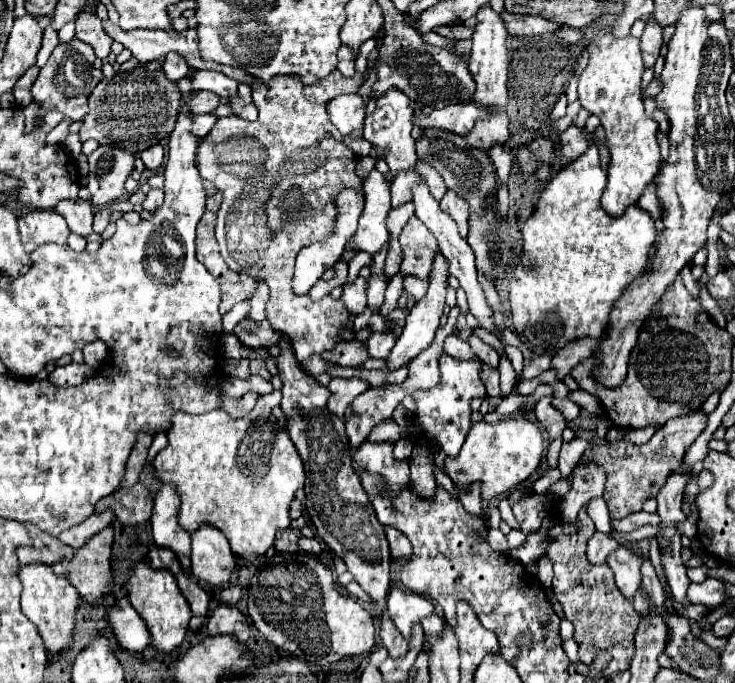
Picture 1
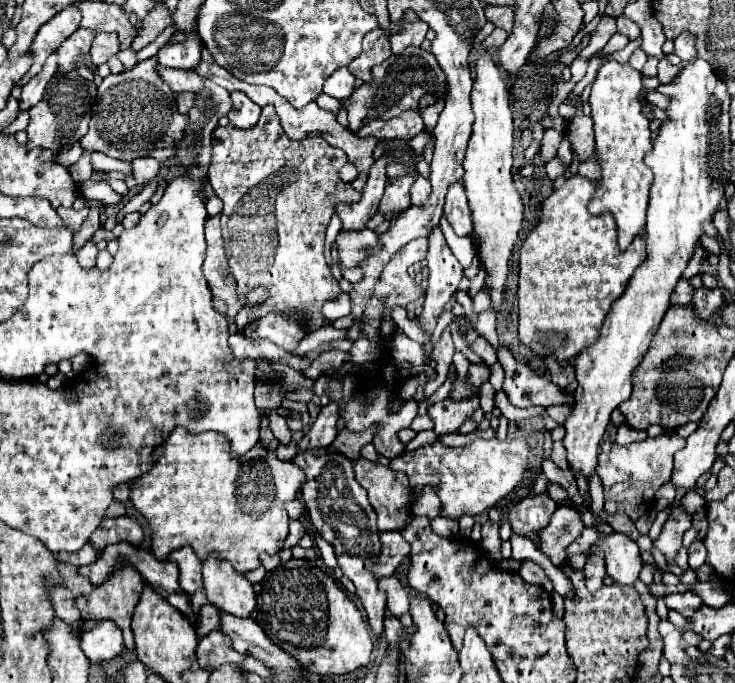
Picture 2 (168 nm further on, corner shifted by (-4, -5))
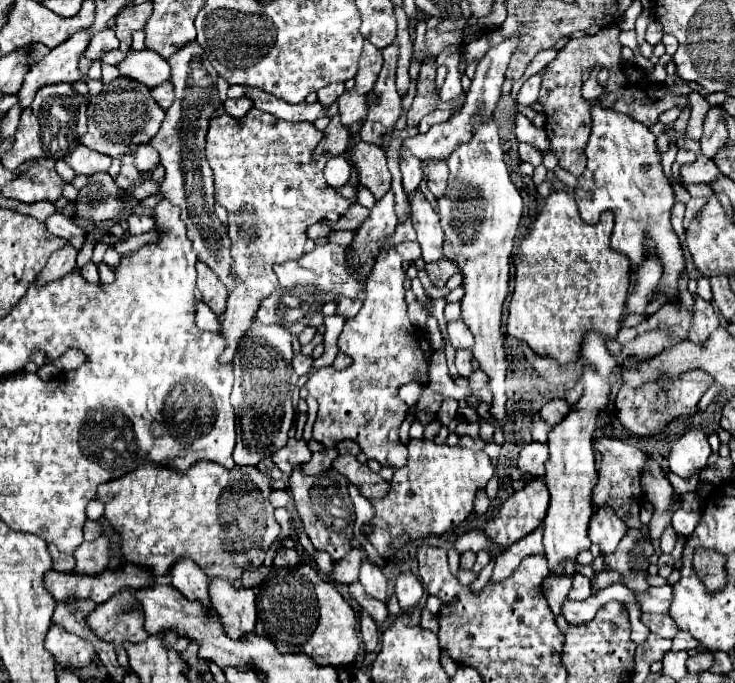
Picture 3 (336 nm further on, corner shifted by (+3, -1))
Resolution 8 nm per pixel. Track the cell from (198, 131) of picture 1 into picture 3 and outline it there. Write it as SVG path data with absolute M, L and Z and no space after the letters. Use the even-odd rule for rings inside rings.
M119 77L113 83L105 85L103 91L89 99L89 129L81 137L81 143L97 153L109 155L109 157L121 157L125 153L125 147L131 143L149 143L161 127L161 121L165 117L165 111L151 99L149 87L135 83L131 79Z

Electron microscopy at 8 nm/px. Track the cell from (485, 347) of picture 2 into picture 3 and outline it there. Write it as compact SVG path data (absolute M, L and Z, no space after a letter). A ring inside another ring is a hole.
M451 321L447 325L447 337L455 349L471 349L473 347L473 335L469 333L469 329L463 321Z

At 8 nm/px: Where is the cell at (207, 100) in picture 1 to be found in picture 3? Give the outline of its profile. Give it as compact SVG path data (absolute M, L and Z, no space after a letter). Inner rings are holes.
M169 81L153 87L151 93L153 93L153 99L157 101L157 105L161 105L161 109L169 109L169 105L173 103L173 85Z

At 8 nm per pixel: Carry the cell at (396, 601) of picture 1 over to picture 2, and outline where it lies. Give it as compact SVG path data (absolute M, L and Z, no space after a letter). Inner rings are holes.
M396 577L380 579L380 589L386 591L388 609L394 617L402 617L404 613L410 611L410 595L404 591L404 587L400 585L400 581Z

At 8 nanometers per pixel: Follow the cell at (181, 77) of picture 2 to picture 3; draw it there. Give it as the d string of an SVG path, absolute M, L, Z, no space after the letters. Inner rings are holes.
M131 51L121 63L117 63L117 69L123 77L129 77L133 81L141 81L147 87L161 85L171 77L171 69L165 59L161 59L153 51Z

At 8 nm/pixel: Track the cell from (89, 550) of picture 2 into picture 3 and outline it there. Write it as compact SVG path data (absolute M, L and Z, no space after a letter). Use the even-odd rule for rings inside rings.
M53 543L49 545L49 553L51 553L51 559L53 559L53 571L71 573L75 569L75 557L73 555L61 553Z

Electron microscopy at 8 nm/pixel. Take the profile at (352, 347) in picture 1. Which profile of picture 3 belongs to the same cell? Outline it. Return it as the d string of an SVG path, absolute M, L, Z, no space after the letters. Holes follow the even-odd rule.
M295 353L293 357L293 369L297 375L305 375L313 365L313 359L311 357L305 357L303 353Z

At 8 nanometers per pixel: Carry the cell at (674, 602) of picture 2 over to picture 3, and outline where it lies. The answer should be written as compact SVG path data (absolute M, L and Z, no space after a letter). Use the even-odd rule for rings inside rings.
M669 585L649 587L643 593L635 593L635 601L641 613L669 613L673 591Z

